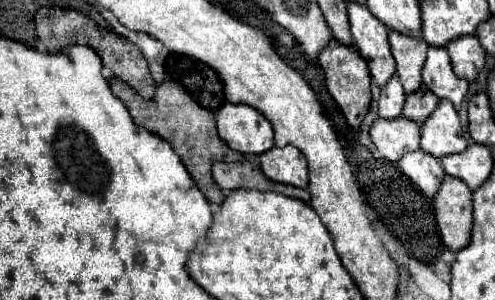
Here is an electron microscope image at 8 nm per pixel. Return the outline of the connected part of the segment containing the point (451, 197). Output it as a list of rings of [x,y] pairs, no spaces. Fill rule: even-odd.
[[[446,176],[434,198],[434,210],[442,242],[454,254],[466,248],[472,234],[472,192],[468,186],[454,176]]]

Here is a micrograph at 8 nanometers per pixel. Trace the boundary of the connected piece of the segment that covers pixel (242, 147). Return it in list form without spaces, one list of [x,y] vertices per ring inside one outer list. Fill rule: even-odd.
[[[224,104],[216,116],[220,138],[240,154],[264,154],[274,148],[272,124],[252,106]]]

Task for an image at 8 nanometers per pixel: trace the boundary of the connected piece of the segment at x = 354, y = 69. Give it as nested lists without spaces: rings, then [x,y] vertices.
[[[332,40],[318,56],[320,60],[320,66],[326,74],[326,86],[328,86],[328,92],[332,94],[332,98],[338,102],[338,106],[342,108],[342,114],[346,118],[346,122],[358,130],[364,116],[368,114],[370,110],[370,102],[372,102],[372,94],[370,94],[370,74],[368,74],[368,66],[366,62],[362,60],[362,56],[358,54],[358,50],[352,46],[338,46],[340,42]]]

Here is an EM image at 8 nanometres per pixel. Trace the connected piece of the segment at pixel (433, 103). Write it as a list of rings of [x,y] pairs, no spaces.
[[[422,86],[418,92],[414,92],[406,98],[402,114],[406,118],[410,118],[412,122],[422,124],[422,122],[426,122],[426,116],[436,110],[436,106],[438,106],[438,98],[434,98],[434,94],[428,92],[426,86]]]

